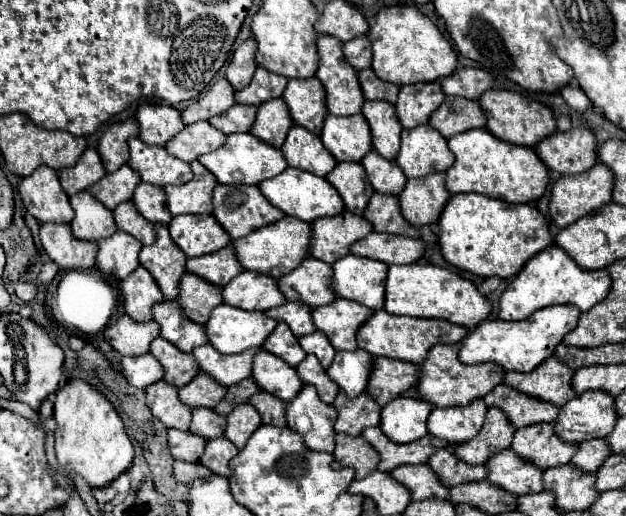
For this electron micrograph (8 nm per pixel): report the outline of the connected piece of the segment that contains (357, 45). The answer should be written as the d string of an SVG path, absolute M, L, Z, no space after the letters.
M361 35L361 37L355 37L347 43L343 43L343 55L355 71L369 69L371 67L371 43L369 43L369 39L365 35Z

